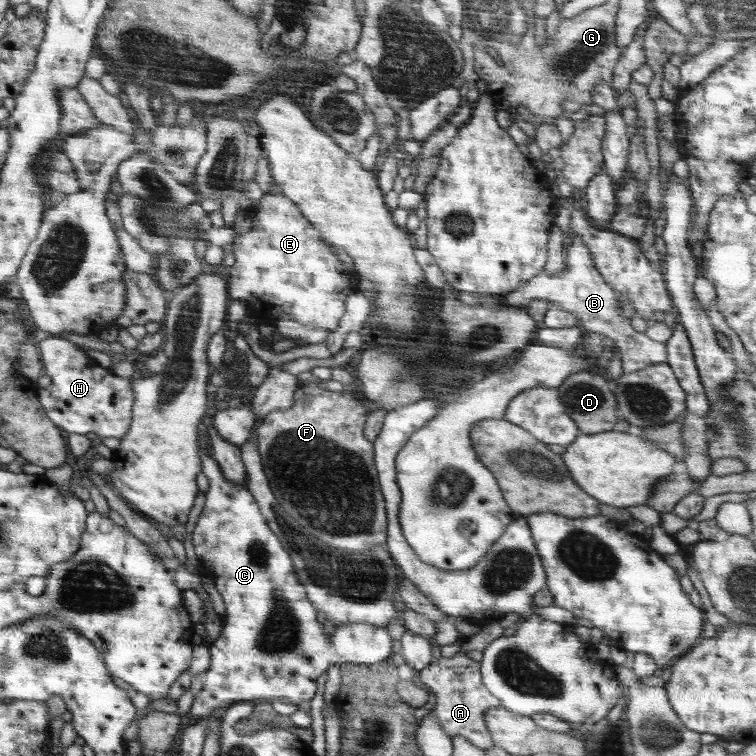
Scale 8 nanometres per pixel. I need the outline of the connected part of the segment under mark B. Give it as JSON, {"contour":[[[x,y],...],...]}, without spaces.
{"contour":[[[570,234],[569,245],[566,248],[565,268],[558,274],[546,276],[546,272],[540,272],[534,279],[528,280],[522,288],[516,288],[514,292],[506,293],[505,300],[508,307],[527,306],[536,299],[552,301],[560,305],[564,310],[574,313],[580,319],[580,327],[589,332],[600,333],[611,337],[618,344],[622,358],[623,372],[639,371],[652,364],[664,364],[667,362],[667,347],[662,342],[651,340],[647,333],[637,332],[630,320],[620,315],[620,303],[612,288],[607,286],[602,276],[594,268],[590,252],[580,240],[579,235]]]}

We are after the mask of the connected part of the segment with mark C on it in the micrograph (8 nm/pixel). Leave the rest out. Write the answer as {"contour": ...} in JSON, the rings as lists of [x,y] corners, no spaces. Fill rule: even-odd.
{"contour":[[[202,427],[203,472],[209,480],[210,488],[205,494],[204,506],[192,530],[192,542],[202,572],[212,578],[216,590],[222,596],[226,612],[222,617],[222,632],[209,647],[210,667],[202,676],[204,688],[193,699],[185,728],[207,718],[214,709],[225,709],[234,703],[257,703],[282,698],[287,698],[296,706],[309,702],[316,694],[316,678],[322,676],[324,670],[330,668],[330,664],[368,665],[386,660],[392,654],[392,638],[388,630],[380,626],[350,623],[335,628],[330,638],[322,634],[322,626],[320,622],[316,622],[314,604],[308,598],[307,590],[299,580],[288,552],[284,550],[276,534],[268,528],[258,502],[246,486],[247,482],[244,482],[244,487],[236,487],[224,476],[219,462],[212,456],[213,446],[207,442],[207,427]]]}

